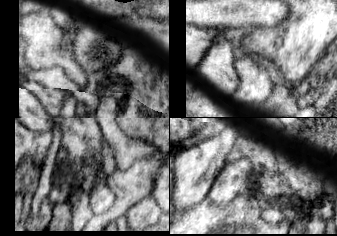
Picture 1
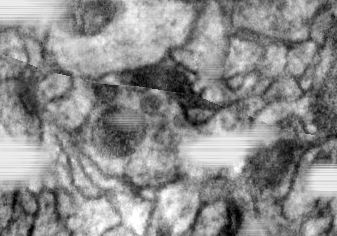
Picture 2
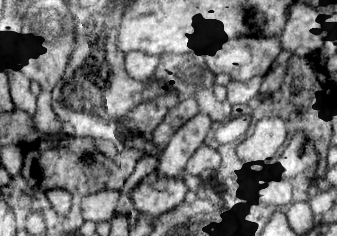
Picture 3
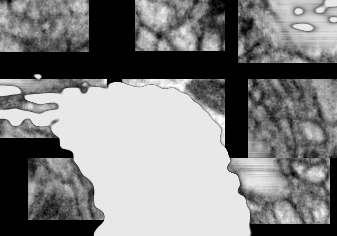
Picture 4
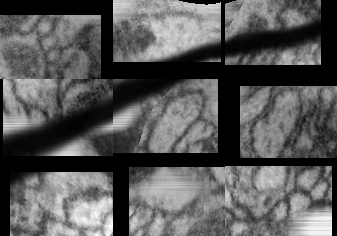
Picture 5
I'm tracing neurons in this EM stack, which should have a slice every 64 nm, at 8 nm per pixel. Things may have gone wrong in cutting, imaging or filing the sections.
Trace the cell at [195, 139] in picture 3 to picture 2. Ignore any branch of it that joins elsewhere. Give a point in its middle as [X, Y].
[177, 207]

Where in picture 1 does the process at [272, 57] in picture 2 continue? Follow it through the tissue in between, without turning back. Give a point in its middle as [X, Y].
[283, 105]

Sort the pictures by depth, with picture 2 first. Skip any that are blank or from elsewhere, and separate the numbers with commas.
2, 1, 4, 5, 3

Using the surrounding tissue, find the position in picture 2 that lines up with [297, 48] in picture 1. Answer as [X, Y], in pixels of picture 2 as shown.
[297, 17]

